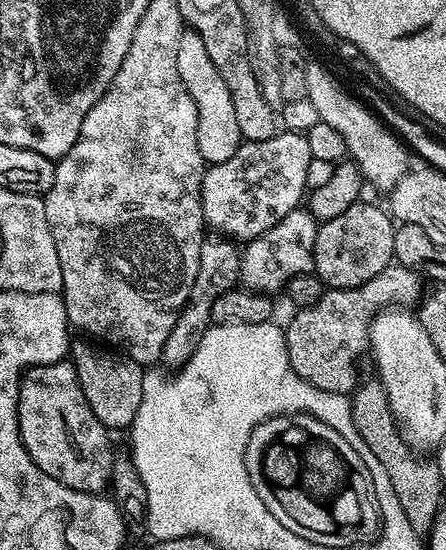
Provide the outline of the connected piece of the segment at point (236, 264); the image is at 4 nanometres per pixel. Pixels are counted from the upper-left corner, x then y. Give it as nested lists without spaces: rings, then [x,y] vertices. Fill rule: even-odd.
[[[212,235],[204,240],[202,255],[198,259],[198,275],[194,279],[194,287],[190,287],[188,301],[178,315],[178,323],[174,323],[174,331],[170,331],[170,339],[166,339],[163,364],[179,367],[187,363],[190,355],[194,355],[202,335],[212,324],[214,299],[218,299],[218,295],[222,295],[226,291],[237,288],[240,280],[241,254],[237,242],[231,239],[221,239],[219,236]]]

